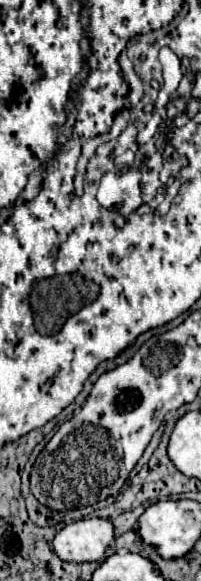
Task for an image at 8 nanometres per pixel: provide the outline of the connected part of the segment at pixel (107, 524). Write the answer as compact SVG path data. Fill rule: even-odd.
M84 518L64 526L52 540L54 552L66 562L102 560L114 540L112 522L104 518Z

